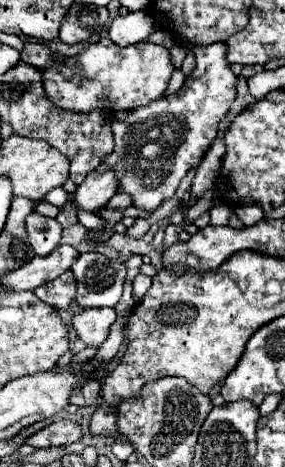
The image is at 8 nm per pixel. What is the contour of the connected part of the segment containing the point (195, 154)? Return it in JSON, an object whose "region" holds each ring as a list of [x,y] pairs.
{"region":[[[225,41],[203,47],[193,73],[175,95],[157,97],[153,103],[129,111],[123,121],[115,119],[111,123],[115,149],[101,159],[101,165],[115,173],[119,191],[127,193],[133,199],[133,207],[139,211],[153,213],[163,201],[171,199],[179,181],[201,161],[217,137],[219,121],[227,115],[237,97],[237,75],[229,69],[225,55]]]}

